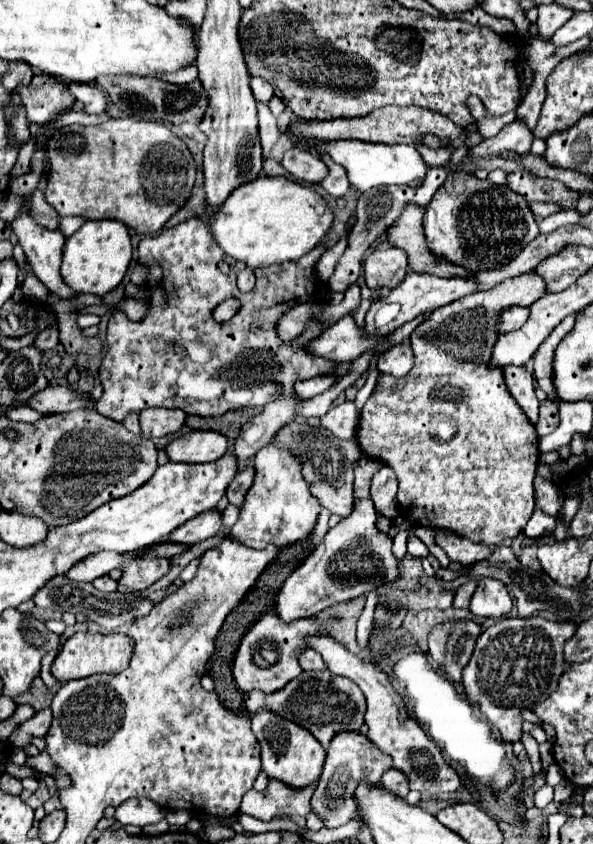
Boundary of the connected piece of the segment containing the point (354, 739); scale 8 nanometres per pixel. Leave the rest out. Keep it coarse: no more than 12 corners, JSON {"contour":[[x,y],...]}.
{"contour":[[340,732],[312,796],[326,828],[356,812],[362,778],[378,782],[392,758],[364,734]]}

